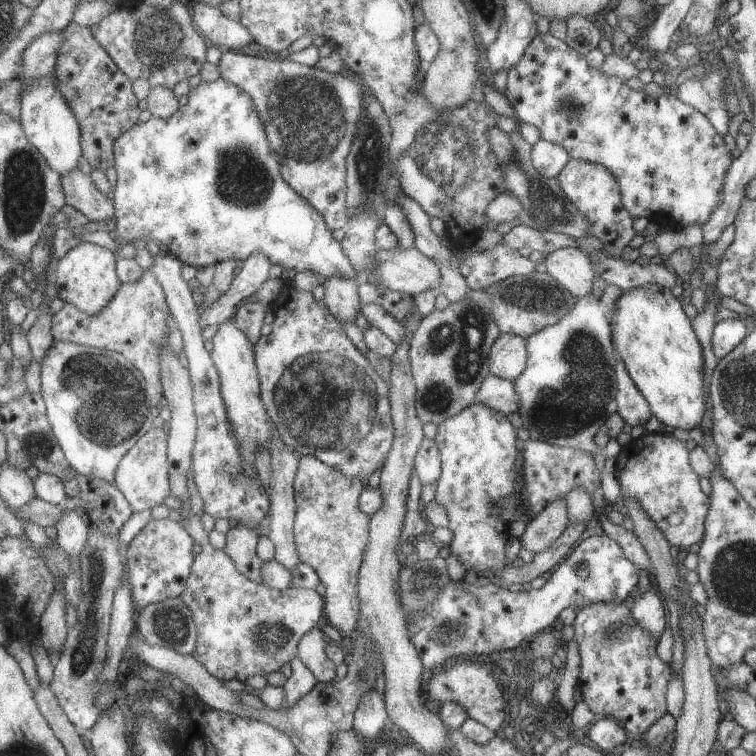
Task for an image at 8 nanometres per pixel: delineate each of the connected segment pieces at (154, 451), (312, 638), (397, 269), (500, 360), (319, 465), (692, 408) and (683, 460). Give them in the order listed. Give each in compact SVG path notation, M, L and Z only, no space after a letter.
M162 427L151 429L119 463L116 483L134 508L134 512L151 510L172 495L169 460L169 435Z
M314 628L301 639L299 656L305 666L315 674L319 683L337 680L337 665L327 654L329 639L323 630Z
M381 249L375 254L377 282L387 289L414 297L427 288L439 289L439 268L433 260L411 249Z
M500 333L487 354L488 371L500 379L515 380L527 362L525 338L517 334Z
M313 455L300 456L299 474L295 478L297 516L295 517L295 544L303 563L309 564L327 586L323 605L329 624L348 639L358 629L361 611L359 600L360 570L366 557L366 548L371 538L371 516L361 510L361 494L368 487L365 478L350 476Z
M645 284L631 290L621 292L615 300L615 312L609 314L611 326L611 342L616 356L621 358L625 370L637 390L647 401L651 414L663 426L691 430L699 427L699 422L705 416L707 396L703 388L703 355L699 341L693 332L689 318L683 313L681 304L668 288L659 284Z
M646 432L639 440L629 444L627 462L622 470L617 468L620 498L637 500L639 508L649 516L663 538L677 550L688 550L692 544L703 540L704 518L709 510L709 497L703 494L699 478L688 461L685 442L677 440L670 433Z

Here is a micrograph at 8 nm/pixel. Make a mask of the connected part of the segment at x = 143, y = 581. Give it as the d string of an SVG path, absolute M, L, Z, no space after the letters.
M150 519L146 526L134 537L127 547L127 576L129 584L133 586L133 600L138 609L149 604L163 602L170 598L179 598L187 590L187 586L194 568L196 555L193 554L193 544L197 540L179 521L171 519Z

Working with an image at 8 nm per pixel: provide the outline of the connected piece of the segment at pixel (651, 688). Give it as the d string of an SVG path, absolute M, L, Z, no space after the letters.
M597 602L580 608L572 627L580 658L577 687L580 689L582 700L591 712L614 718L626 732L639 737L666 713L665 688L671 678L671 668L655 653L658 641L651 638L639 624L635 624L635 620L631 618L631 610L625 602Z

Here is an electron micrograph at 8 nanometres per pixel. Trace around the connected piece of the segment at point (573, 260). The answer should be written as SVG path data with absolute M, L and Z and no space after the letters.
M578 248L554 250L545 258L546 272L575 297L589 295L595 273L587 255Z

